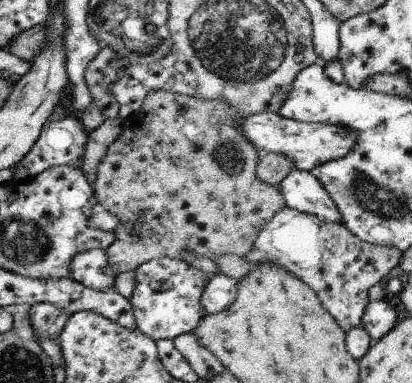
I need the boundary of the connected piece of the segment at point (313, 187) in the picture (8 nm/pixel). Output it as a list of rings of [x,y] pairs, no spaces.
[[[294,169],[278,188],[291,209],[316,215],[327,223],[340,224],[341,214],[338,207],[311,172]]]

